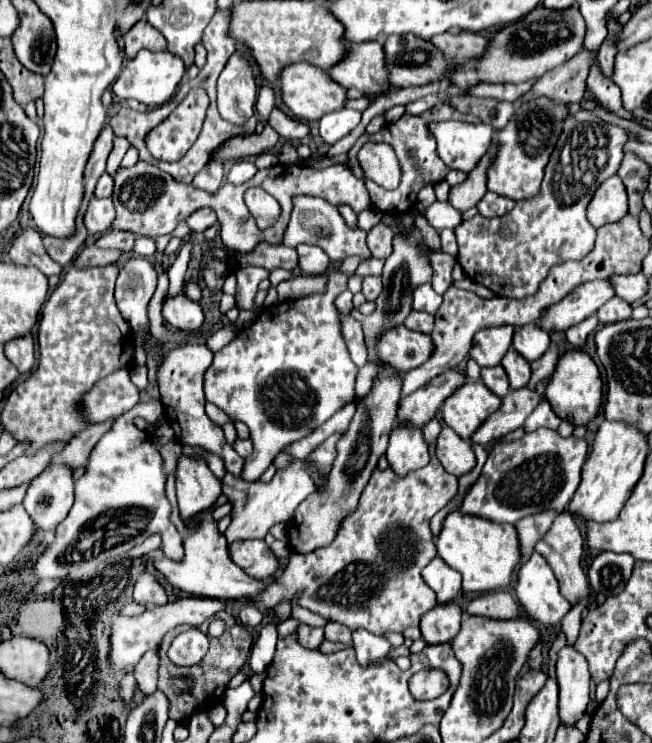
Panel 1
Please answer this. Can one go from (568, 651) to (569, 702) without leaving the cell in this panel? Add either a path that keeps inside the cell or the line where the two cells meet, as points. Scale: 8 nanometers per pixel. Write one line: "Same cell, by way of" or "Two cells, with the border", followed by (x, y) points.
Same cell, by way of (566, 666), (568, 702)

